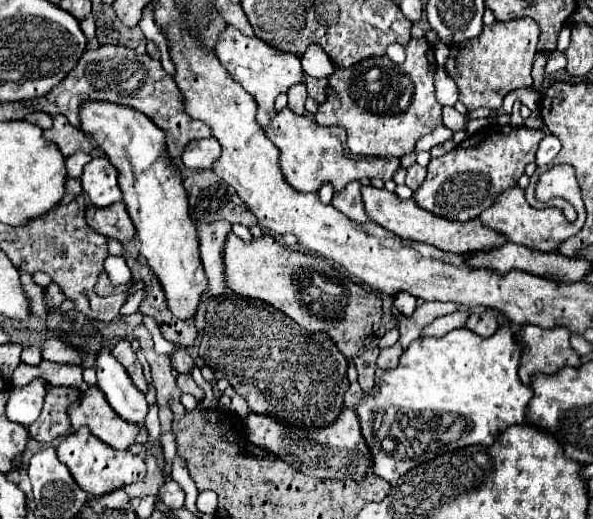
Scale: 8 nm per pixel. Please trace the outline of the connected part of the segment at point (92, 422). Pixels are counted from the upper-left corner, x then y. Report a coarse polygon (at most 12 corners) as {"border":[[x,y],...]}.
{"border":[[99,387],[69,407],[73,431],[85,425],[115,449],[141,433],[109,407]]}

